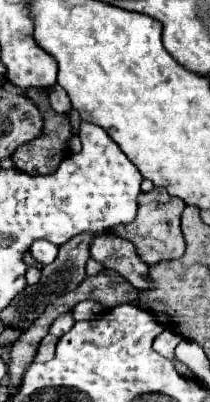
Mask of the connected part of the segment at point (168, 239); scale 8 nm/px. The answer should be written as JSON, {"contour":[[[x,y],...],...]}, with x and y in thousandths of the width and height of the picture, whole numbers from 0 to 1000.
{"contour":[[[733,468],[705,483],[667,483],[657,507],[667,507],[667,517],[657,517],[648,547],[619,557],[590,557],[590,562],[571,557],[571,562],[533,567],[524,577],[619,597],[648,612],[657,637],[695,657],[743,657],[771,647],[857,642],[876,632],[876,617],[886,617],[867,577],[857,577],[857,537],[867,537],[867,522],[886,517],[886,507],[838,488],[810,488],[781,468]]]}

